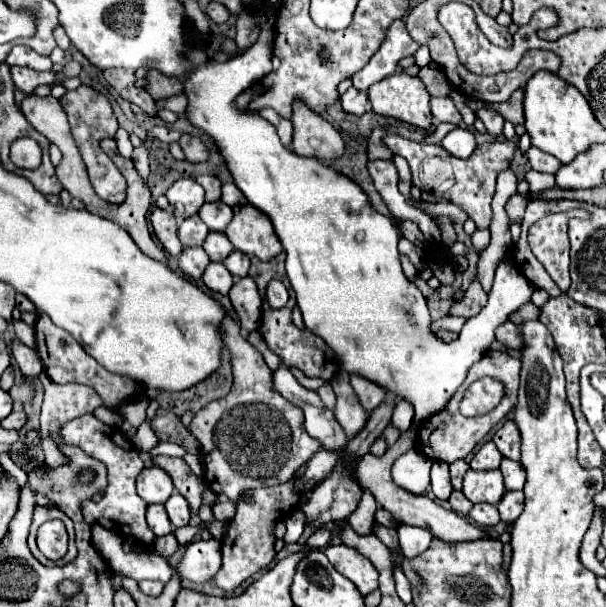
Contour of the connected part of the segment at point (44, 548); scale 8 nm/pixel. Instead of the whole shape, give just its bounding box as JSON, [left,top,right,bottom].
[37,522,68,559]

